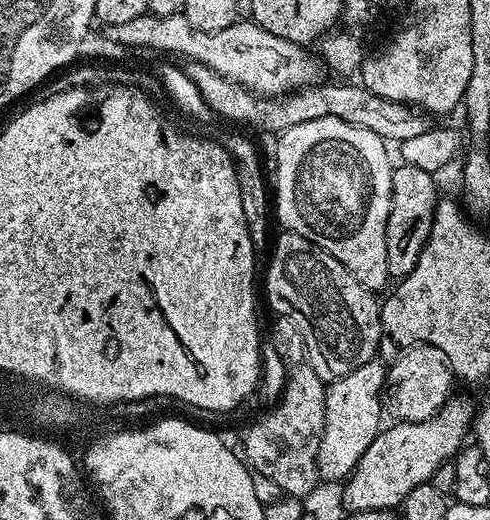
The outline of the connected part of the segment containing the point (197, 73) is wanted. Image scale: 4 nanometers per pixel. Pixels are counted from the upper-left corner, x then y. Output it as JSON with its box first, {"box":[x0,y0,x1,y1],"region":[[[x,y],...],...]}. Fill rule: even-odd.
{"box":[184,62,430,143],"region":[[[187,62],[184,70],[187,77],[196,85],[207,104],[207,108],[213,114],[216,112],[220,116],[236,122],[233,124],[244,127],[248,125],[266,133],[273,133],[273,135],[287,128],[292,128],[294,125],[301,124],[302,121],[316,120],[320,116],[338,117],[339,120],[346,121],[347,124],[370,129],[372,133],[378,133],[386,143],[392,143],[392,141],[393,143],[399,143],[406,139],[417,137],[430,128],[429,120],[423,116],[421,112],[411,109],[405,104],[386,101],[384,98],[378,97],[377,94],[370,93],[370,91],[360,83],[354,83],[354,85],[322,85],[322,83],[316,83],[311,87],[304,87],[299,91],[293,91],[287,96],[259,97],[253,94],[252,91],[248,91],[244,87],[238,85],[236,82],[232,82],[228,78],[223,78],[218,74],[214,74],[208,66],[202,65],[200,62]]]}

